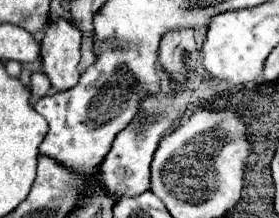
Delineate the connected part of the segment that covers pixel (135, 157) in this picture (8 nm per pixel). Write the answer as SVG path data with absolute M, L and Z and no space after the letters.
M165 90L159 96L153 98L145 98L137 118L125 128L121 130L121 134L117 134L111 152L105 156L105 162L101 164L101 182L105 184L105 188L109 190L109 194L119 200L123 196L137 196L145 190L149 190L149 164L153 158L153 152L161 140L161 136L173 128L181 114L179 110L173 106L175 102L175 92L173 90Z

